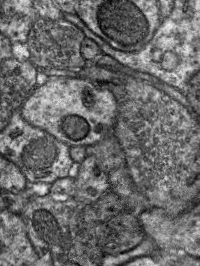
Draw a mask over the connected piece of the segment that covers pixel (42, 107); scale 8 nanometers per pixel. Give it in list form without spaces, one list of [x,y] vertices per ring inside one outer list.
[[[59,76],[48,78],[44,84],[34,88],[19,109],[26,122],[44,130],[70,147],[93,146],[111,133],[116,117],[116,101],[110,90],[89,79]]]

